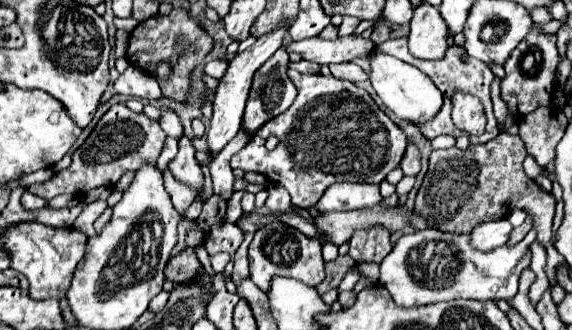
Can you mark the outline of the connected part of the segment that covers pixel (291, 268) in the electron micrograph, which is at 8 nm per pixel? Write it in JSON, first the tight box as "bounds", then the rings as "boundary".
{"bounds":[248,224,324,292],"boundary":[[[268,224],[268,228],[260,228],[248,248],[248,258],[250,278],[264,292],[270,290],[274,276],[288,276],[308,286],[318,286],[324,282],[322,246],[316,244],[316,240],[308,240],[302,232],[296,232],[296,228],[288,228],[286,224]]]}

